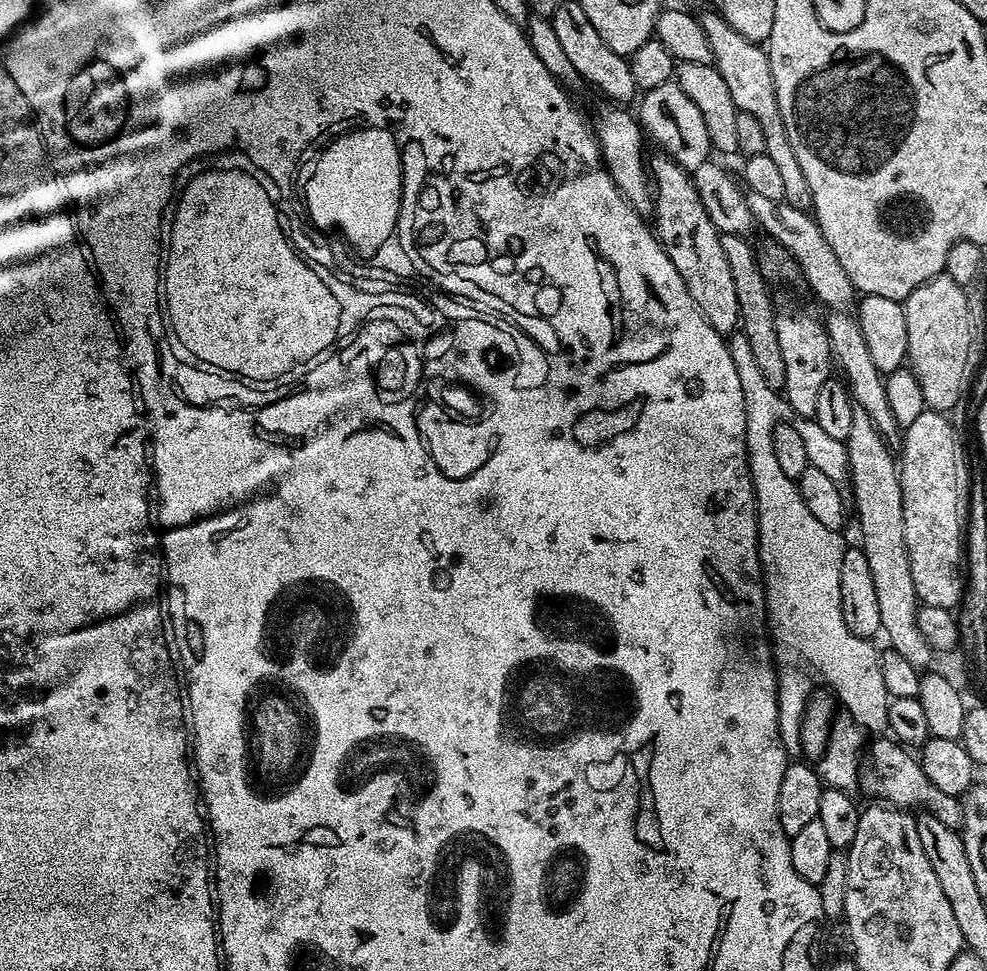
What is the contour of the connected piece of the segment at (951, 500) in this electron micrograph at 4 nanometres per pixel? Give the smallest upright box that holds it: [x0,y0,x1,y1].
[898,410,970,610]

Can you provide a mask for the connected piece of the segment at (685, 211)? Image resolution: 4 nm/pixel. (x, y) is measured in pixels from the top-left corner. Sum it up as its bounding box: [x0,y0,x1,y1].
[650,154,741,334]

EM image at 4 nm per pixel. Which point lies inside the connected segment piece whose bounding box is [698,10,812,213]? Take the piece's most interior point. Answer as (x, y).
(744, 63)

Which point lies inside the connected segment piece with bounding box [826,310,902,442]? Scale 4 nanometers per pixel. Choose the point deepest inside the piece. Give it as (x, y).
(865, 382)

